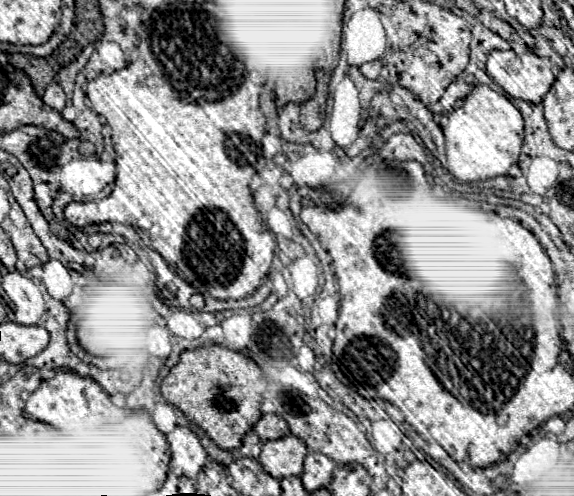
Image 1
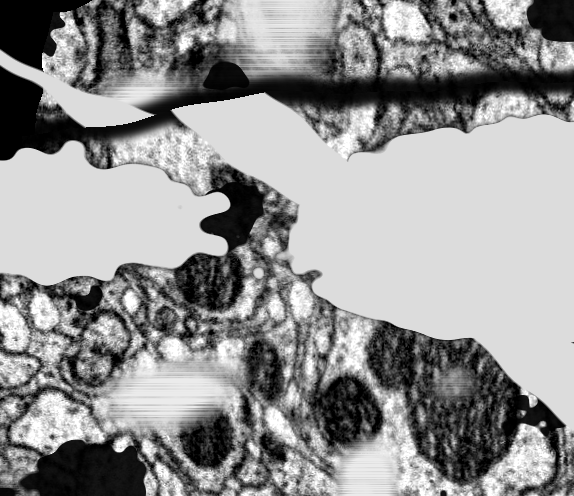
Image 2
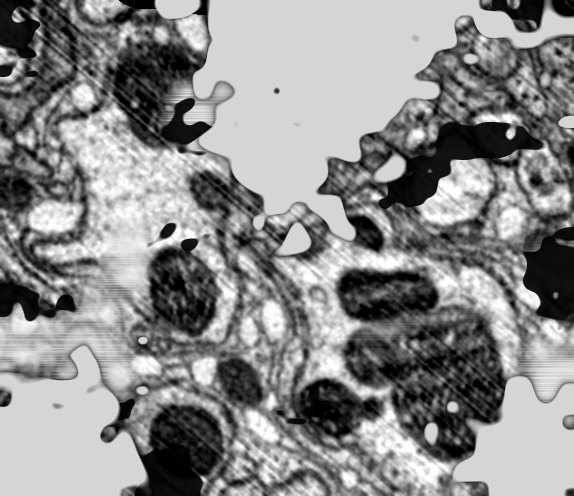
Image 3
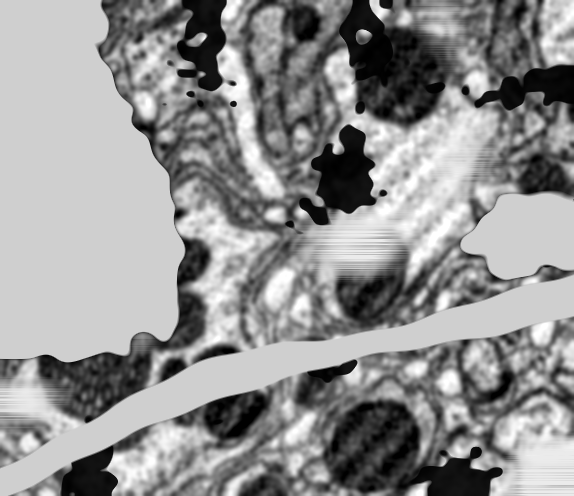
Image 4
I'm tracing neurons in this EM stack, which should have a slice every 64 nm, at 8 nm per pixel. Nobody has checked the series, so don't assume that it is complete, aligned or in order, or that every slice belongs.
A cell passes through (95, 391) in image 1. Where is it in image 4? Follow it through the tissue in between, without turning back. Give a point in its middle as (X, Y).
(539, 434)

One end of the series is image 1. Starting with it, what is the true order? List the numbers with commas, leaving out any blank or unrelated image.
1, 2, 3, 4

